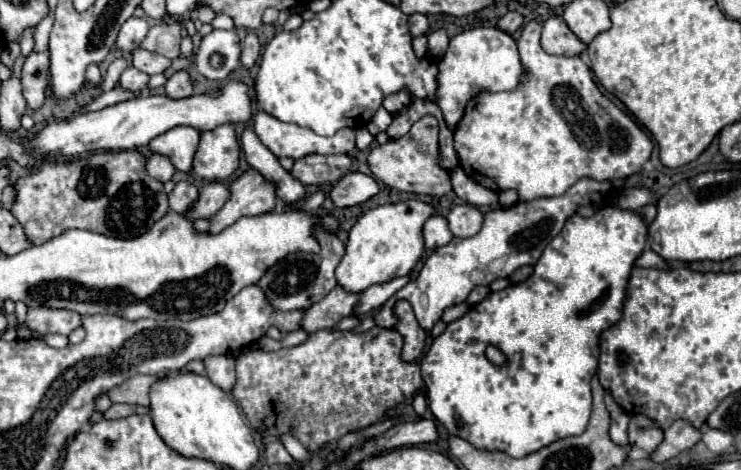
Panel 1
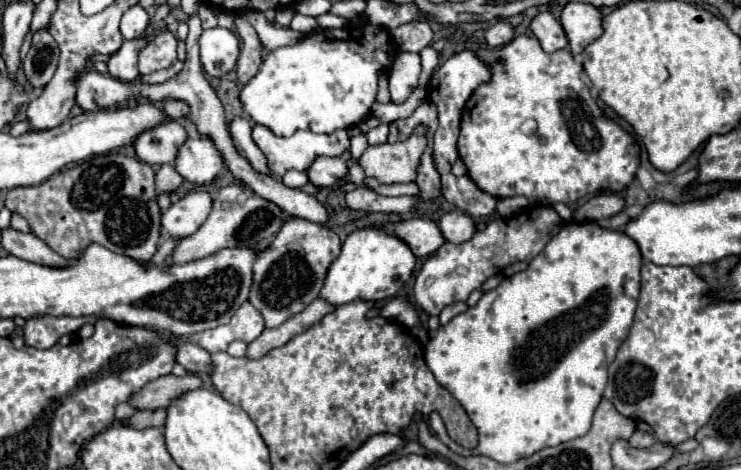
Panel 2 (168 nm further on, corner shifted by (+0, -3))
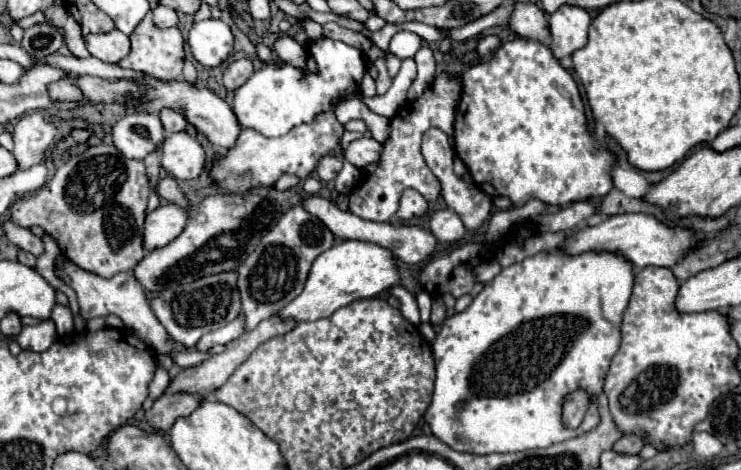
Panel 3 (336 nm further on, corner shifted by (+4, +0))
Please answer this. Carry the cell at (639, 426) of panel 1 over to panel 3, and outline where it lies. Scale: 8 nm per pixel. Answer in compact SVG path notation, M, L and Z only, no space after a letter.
M626 434L614 444L614 450L622 454L638 454L642 448L644 448L644 440L636 434Z

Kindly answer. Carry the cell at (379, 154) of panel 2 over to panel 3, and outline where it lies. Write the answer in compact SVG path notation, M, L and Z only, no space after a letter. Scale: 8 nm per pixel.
M360 138L360 140L354 140L346 148L344 158L348 162L352 162L356 168L366 168L368 164L378 164L380 162L380 152L382 152L380 142L376 142L374 138Z

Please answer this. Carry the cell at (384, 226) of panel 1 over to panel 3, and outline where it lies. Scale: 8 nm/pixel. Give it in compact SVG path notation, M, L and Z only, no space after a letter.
M342 240L314 260L304 292L296 300L292 300L288 306L284 306L278 312L278 316L292 318L296 322L304 322L304 320L312 322L312 320L328 318L338 308L354 300L374 298L380 292L390 290L398 280L400 280L400 274L396 268L396 256L392 256L388 248L380 248L378 244L364 242L364 240Z

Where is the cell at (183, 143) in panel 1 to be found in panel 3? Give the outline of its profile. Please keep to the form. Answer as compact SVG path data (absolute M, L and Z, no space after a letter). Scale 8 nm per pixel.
M126 114L112 126L112 140L124 156L144 160L150 152L160 150L164 126L158 114Z

